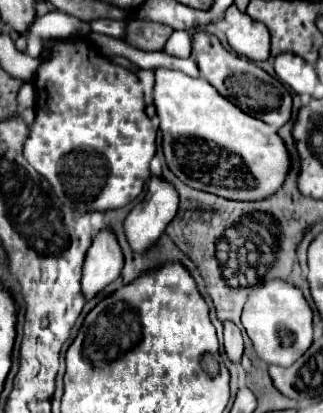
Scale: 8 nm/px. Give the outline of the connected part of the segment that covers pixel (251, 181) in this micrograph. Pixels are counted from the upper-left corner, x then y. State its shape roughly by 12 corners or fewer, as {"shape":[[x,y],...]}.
{"shape":[[156,71],[166,163],[188,187],[260,201],[292,157],[202,77]]}

